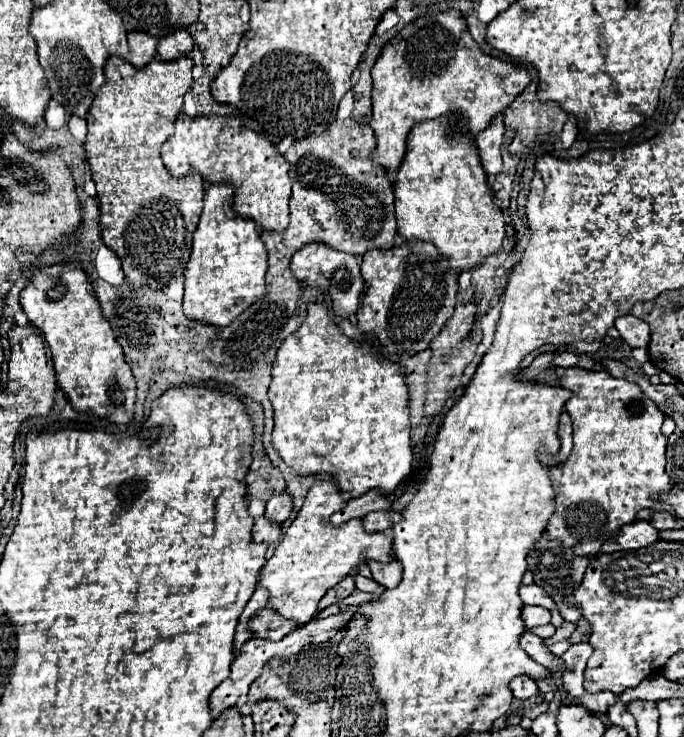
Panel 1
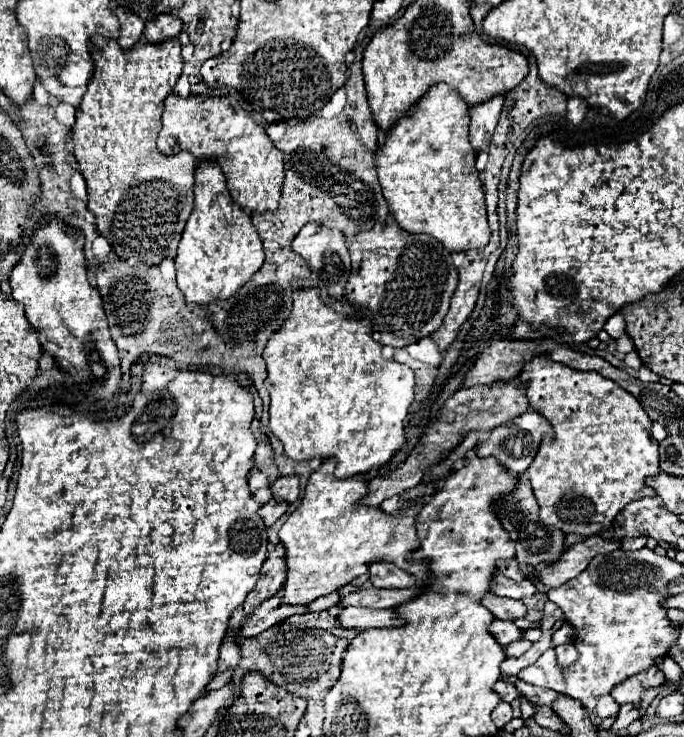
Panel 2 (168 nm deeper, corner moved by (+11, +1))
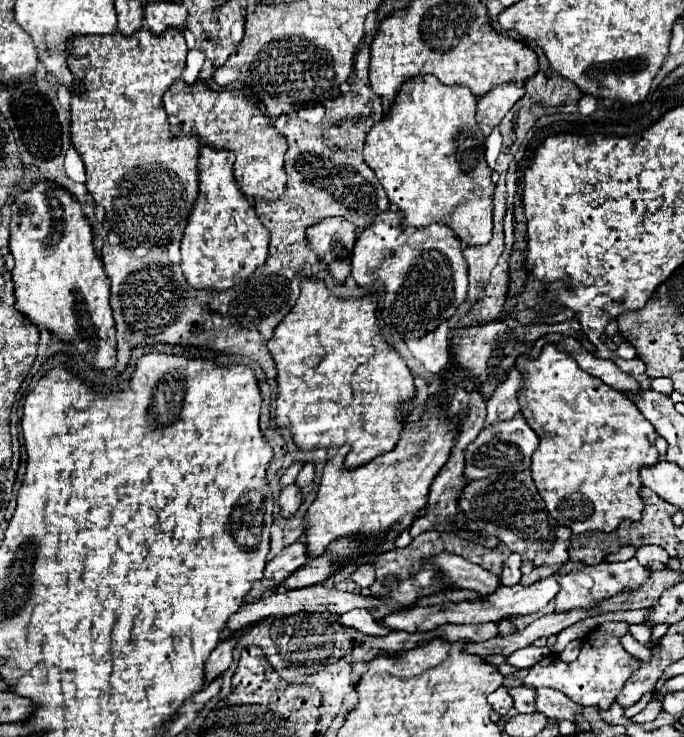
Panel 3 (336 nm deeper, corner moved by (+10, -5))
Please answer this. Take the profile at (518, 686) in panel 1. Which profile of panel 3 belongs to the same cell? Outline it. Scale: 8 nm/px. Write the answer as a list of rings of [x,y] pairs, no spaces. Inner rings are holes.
[[[498,687],[494,693],[490,693],[488,695],[488,701],[490,701],[492,709],[496,713],[500,713],[502,717],[508,715],[508,711],[512,709],[512,697],[510,697],[510,693],[508,693],[506,687]]]

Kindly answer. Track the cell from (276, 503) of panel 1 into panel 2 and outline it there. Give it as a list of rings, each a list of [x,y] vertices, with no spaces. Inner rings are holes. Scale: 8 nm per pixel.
[[[295,473],[279,477],[273,483],[273,497],[275,499],[285,499],[289,503],[295,503],[297,497],[299,497],[299,477]]]

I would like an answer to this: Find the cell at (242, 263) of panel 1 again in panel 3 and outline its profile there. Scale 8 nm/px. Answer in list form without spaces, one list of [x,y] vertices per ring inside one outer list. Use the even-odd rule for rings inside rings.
[[[210,147],[200,149],[200,193],[182,237],[182,271],[186,283],[194,289],[232,289],[246,281],[268,259],[270,233],[256,217],[252,205],[242,197],[232,175],[232,163],[232,151],[216,151]]]

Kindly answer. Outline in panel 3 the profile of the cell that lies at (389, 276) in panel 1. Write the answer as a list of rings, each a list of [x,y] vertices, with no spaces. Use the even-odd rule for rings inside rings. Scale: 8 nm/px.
[[[384,211],[356,239],[352,251],[352,277],[360,287],[376,283],[384,287],[378,325],[390,335],[400,333],[404,341],[432,333],[466,301],[468,271],[460,239],[442,223],[432,223],[422,229],[404,227],[400,211]]]

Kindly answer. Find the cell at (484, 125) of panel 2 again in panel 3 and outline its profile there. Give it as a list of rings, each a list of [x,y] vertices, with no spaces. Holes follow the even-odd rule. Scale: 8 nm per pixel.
[[[506,83],[492,87],[486,95],[478,99],[478,109],[476,109],[476,121],[484,133],[484,137],[490,135],[490,131],[504,119],[504,115],[512,109],[512,105],[524,95],[524,85],[522,83]]]

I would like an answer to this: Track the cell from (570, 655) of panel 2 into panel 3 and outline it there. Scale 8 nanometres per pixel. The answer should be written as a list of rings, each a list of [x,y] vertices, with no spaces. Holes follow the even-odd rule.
[[[570,641],[568,645],[566,645],[566,649],[560,653],[560,659],[562,661],[574,661],[576,657],[578,657],[578,653],[580,653],[580,647],[582,647],[582,643],[580,641]]]

